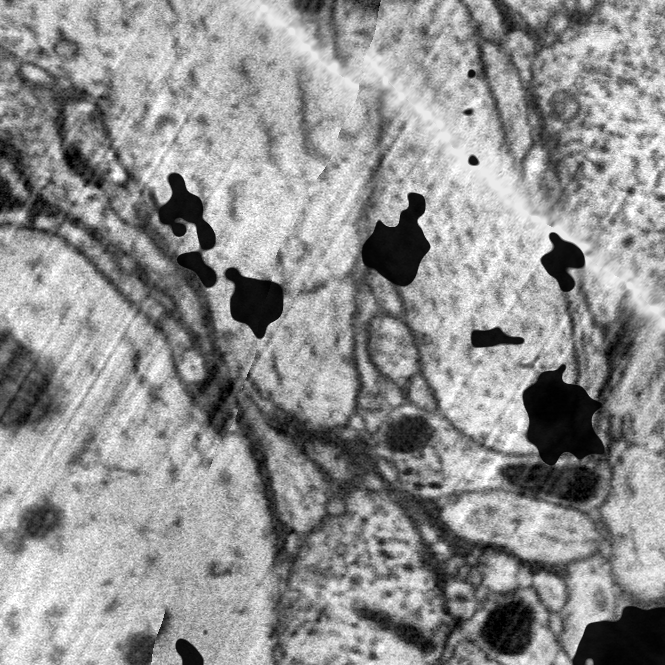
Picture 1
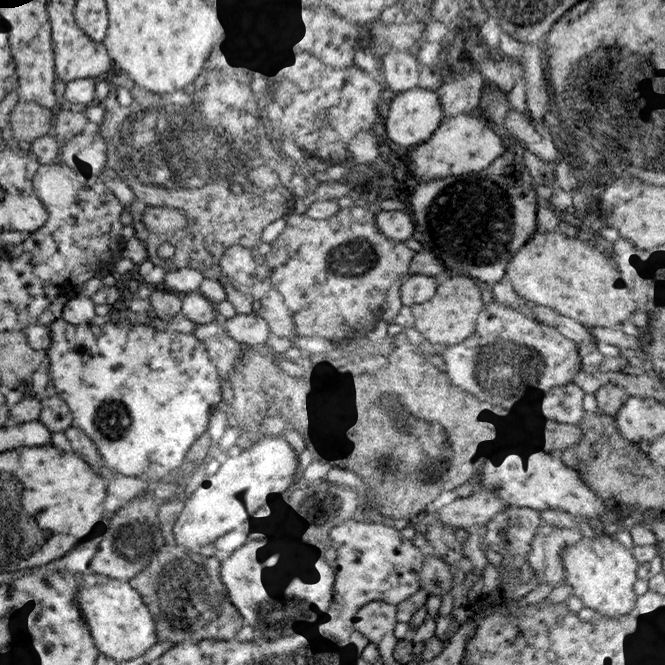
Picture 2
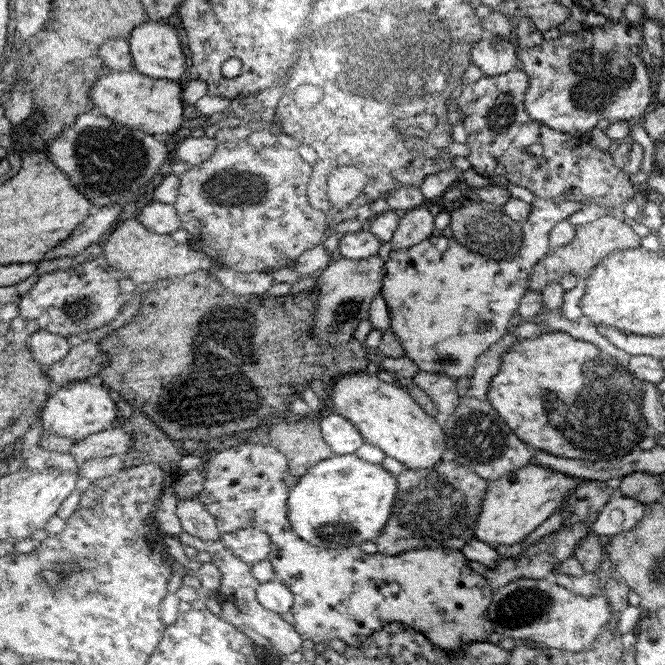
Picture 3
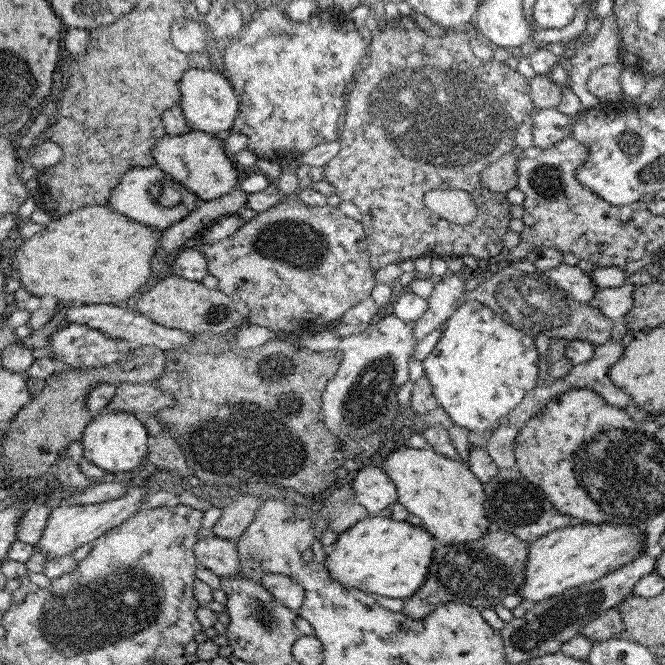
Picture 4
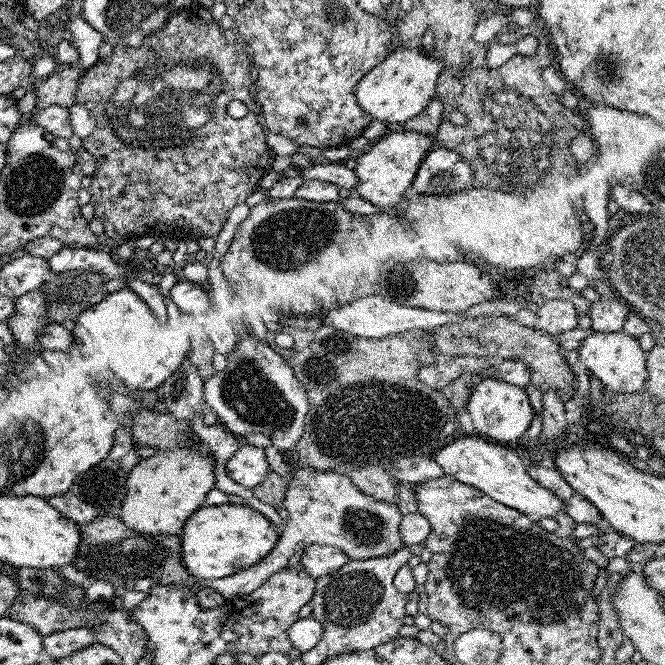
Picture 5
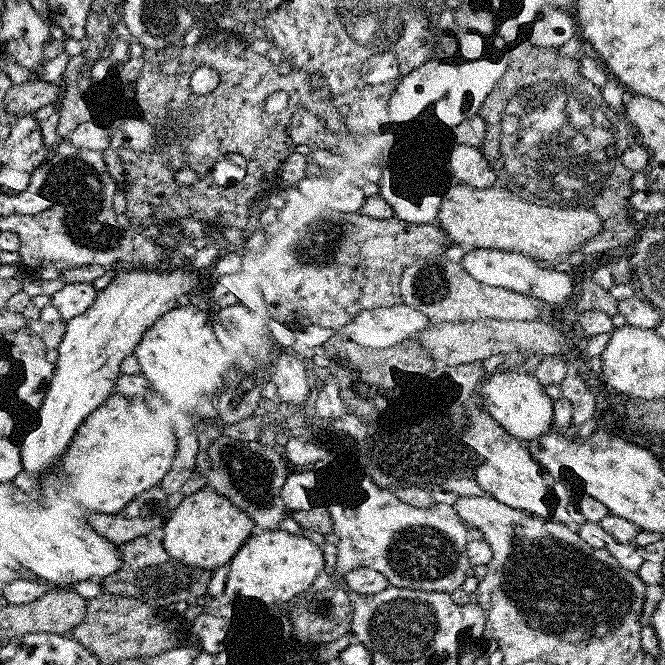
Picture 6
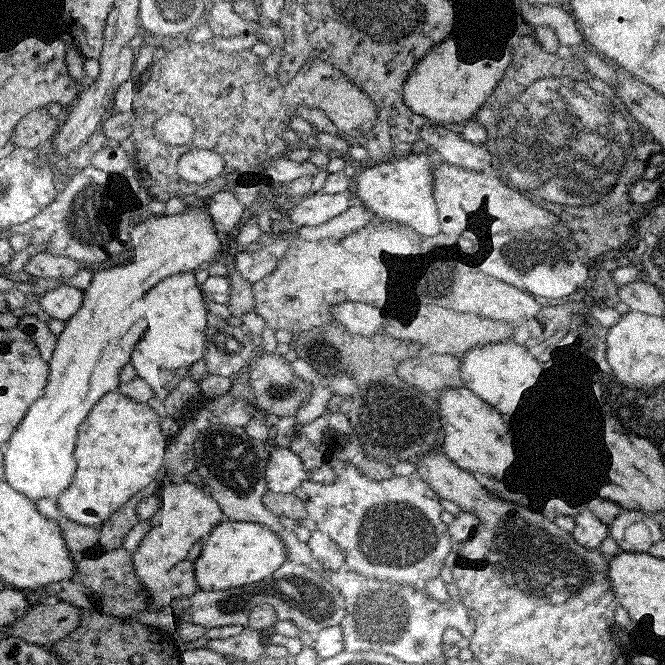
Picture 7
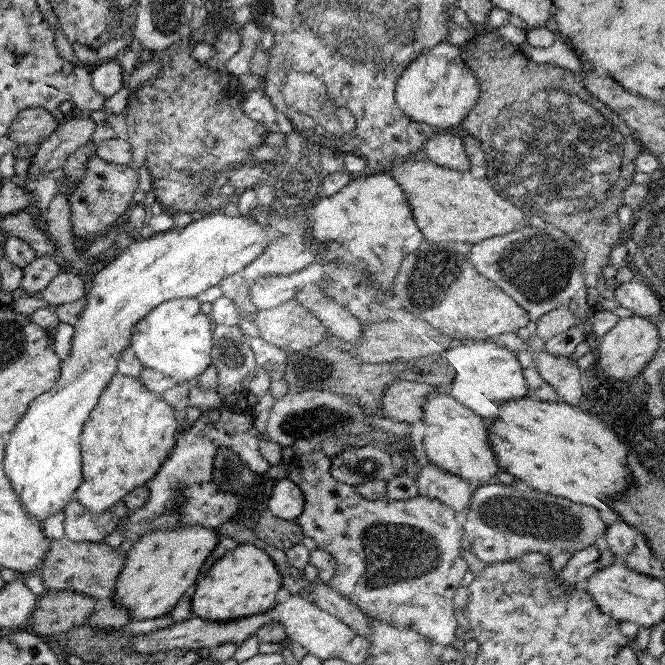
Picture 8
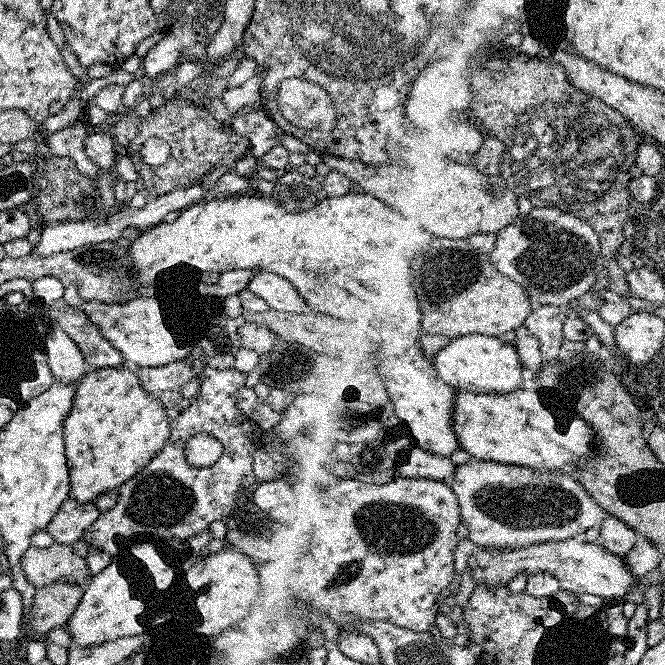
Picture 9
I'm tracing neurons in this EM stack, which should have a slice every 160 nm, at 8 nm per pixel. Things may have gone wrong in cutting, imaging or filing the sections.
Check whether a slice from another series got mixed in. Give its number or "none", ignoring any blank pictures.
1

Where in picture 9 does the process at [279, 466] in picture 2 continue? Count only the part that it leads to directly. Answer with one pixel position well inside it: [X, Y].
[123, 600]

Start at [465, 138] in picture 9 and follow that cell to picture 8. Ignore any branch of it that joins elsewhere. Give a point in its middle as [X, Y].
[445, 150]

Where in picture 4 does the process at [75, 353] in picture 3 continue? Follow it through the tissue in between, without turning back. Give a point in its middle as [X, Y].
[143, 400]

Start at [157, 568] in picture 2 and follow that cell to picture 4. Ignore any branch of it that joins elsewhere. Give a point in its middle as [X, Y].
[480, 574]

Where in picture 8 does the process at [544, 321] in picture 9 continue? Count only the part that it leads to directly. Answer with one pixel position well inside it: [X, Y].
[564, 378]

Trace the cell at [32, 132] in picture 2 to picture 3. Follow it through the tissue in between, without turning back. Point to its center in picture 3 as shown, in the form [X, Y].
[535, 1]

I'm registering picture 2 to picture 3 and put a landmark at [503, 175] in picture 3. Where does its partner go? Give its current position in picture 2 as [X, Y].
[76, 277]

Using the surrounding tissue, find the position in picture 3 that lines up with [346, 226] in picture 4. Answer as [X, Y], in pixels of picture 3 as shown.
[306, 171]

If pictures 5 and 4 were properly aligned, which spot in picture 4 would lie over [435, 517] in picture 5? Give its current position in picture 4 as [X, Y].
[191, 539]

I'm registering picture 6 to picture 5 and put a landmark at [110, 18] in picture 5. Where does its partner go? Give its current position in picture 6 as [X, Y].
[148, 28]

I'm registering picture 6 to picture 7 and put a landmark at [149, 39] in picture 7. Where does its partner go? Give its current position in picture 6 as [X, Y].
[132, 52]

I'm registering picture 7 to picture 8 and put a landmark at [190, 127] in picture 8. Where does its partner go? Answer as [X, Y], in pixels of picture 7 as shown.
[197, 118]

